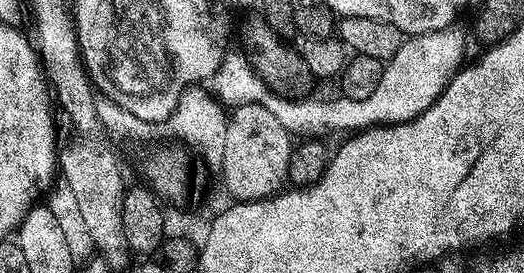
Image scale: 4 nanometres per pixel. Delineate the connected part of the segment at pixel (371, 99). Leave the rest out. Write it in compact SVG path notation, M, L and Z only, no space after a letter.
M452 25L436 32L407 37L402 43L400 52L396 52L396 56L392 56L389 62L383 65L380 84L376 84L376 92L372 92L372 96L368 96L368 100L363 102L341 96L335 97L335 102L325 102L324 99L318 98L319 96L311 96L301 100L297 98L279 98L256 76L254 70L246 65L245 57L238 52L235 52L235 54L227 52L222 55L218 66L208 79L208 84L212 87L216 98L223 107L233 108L244 104L260 104L260 108L268 108L268 112L272 112L272 116L276 116L276 120L280 120L280 124L284 124L284 128L291 136L298 136L298 134L304 134L300 136L322 136L320 134L324 133L326 129L361 132L372 126L396 122L413 122L418 115L423 114L445 92L446 85L453 80L455 74L464 65L462 57L466 54L466 38L458 29L457 25Z

